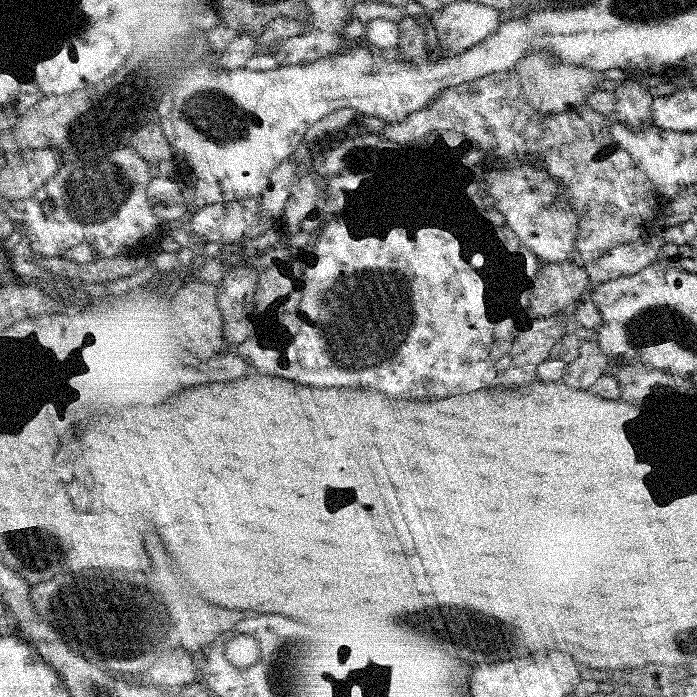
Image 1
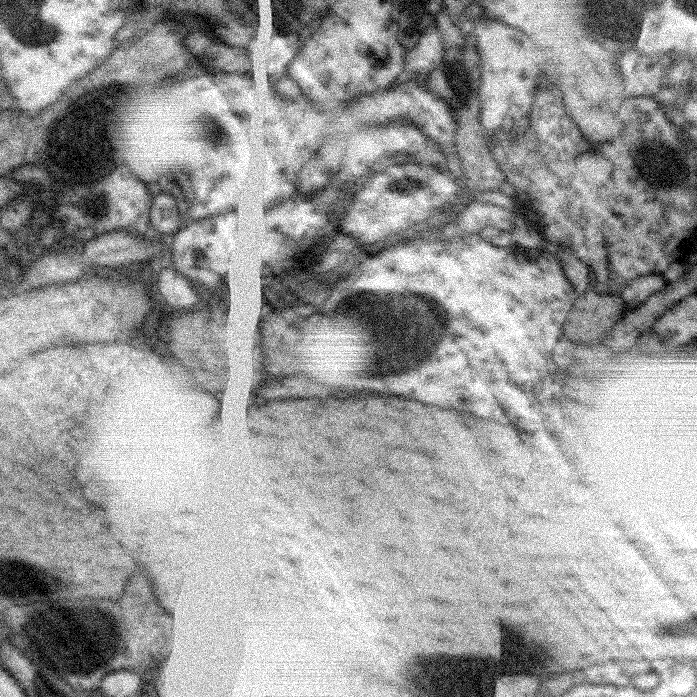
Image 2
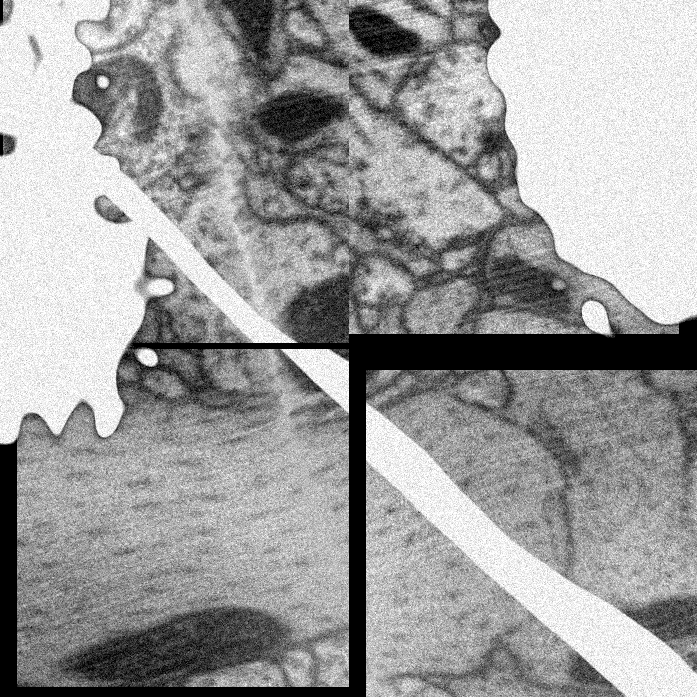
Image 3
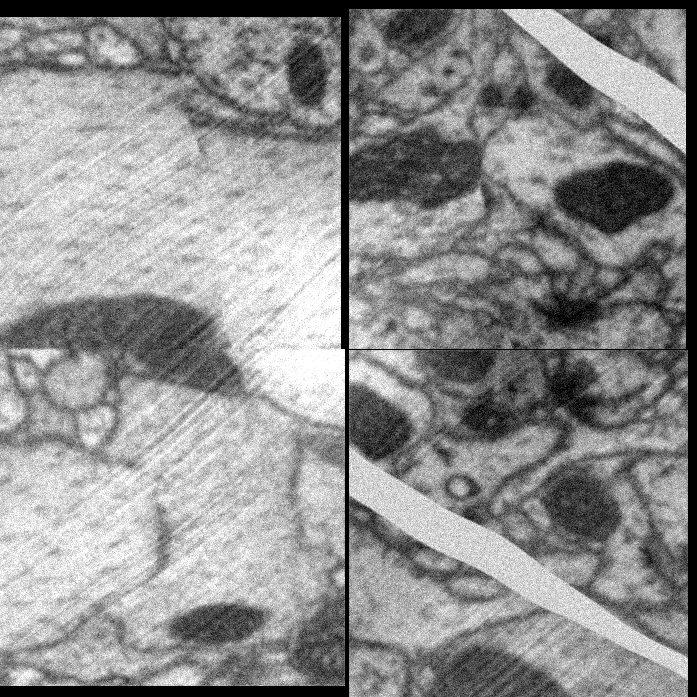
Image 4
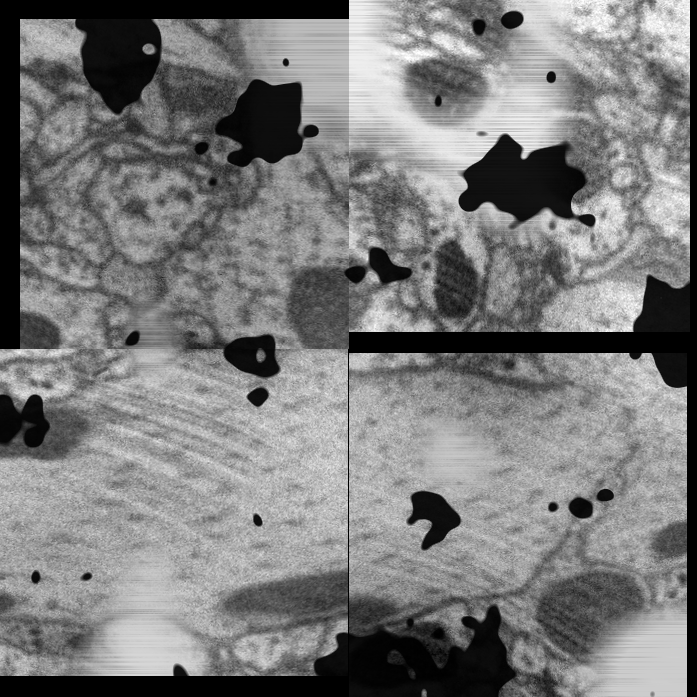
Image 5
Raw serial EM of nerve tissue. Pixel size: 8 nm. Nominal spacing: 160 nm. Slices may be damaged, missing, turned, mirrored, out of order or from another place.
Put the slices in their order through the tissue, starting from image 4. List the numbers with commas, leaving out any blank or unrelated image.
4, 3, 2, 1, 5

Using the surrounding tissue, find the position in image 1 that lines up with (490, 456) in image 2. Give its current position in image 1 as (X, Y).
(502, 431)

